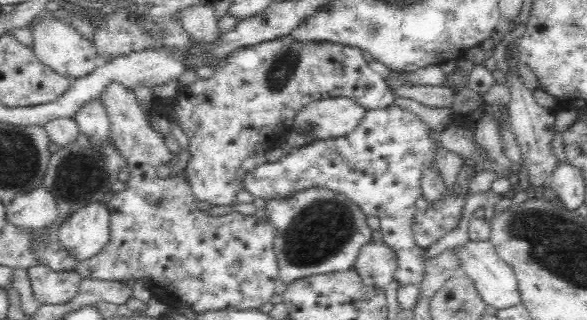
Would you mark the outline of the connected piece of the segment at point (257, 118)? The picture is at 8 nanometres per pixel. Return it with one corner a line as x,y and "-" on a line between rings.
291,35
238,48
215,62
211,78
197,77
192,85
180,85
177,95
165,100
171,107
170,116
176,127
189,139
191,158
185,168
191,192
197,201
211,206
229,206
236,203
236,196
243,188
237,176
267,163
265,153
280,145
282,138
294,129
295,118
303,107
316,100
345,97
363,105
367,110
384,109
393,105
397,94
387,81
376,73
363,59
360,48
337,43
303,43

